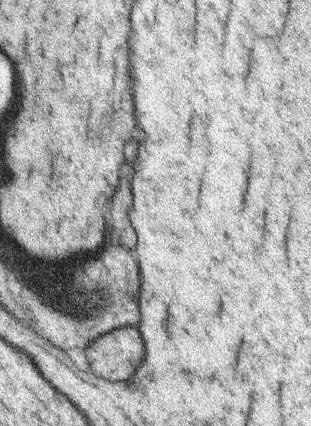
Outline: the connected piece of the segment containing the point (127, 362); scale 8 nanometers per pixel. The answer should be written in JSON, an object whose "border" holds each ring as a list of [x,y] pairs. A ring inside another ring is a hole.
{"border":[[[120,327],[86,348],[86,358],[96,377],[122,382],[140,366],[144,358],[144,340],[138,328]]]}

